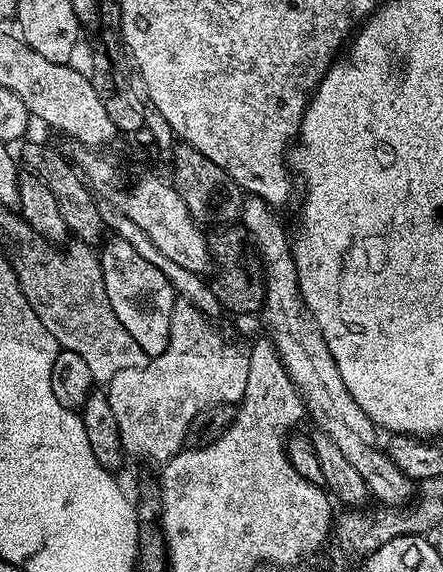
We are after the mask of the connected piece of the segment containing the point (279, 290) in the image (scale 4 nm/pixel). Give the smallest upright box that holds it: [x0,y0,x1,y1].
[238,196,416,507]

